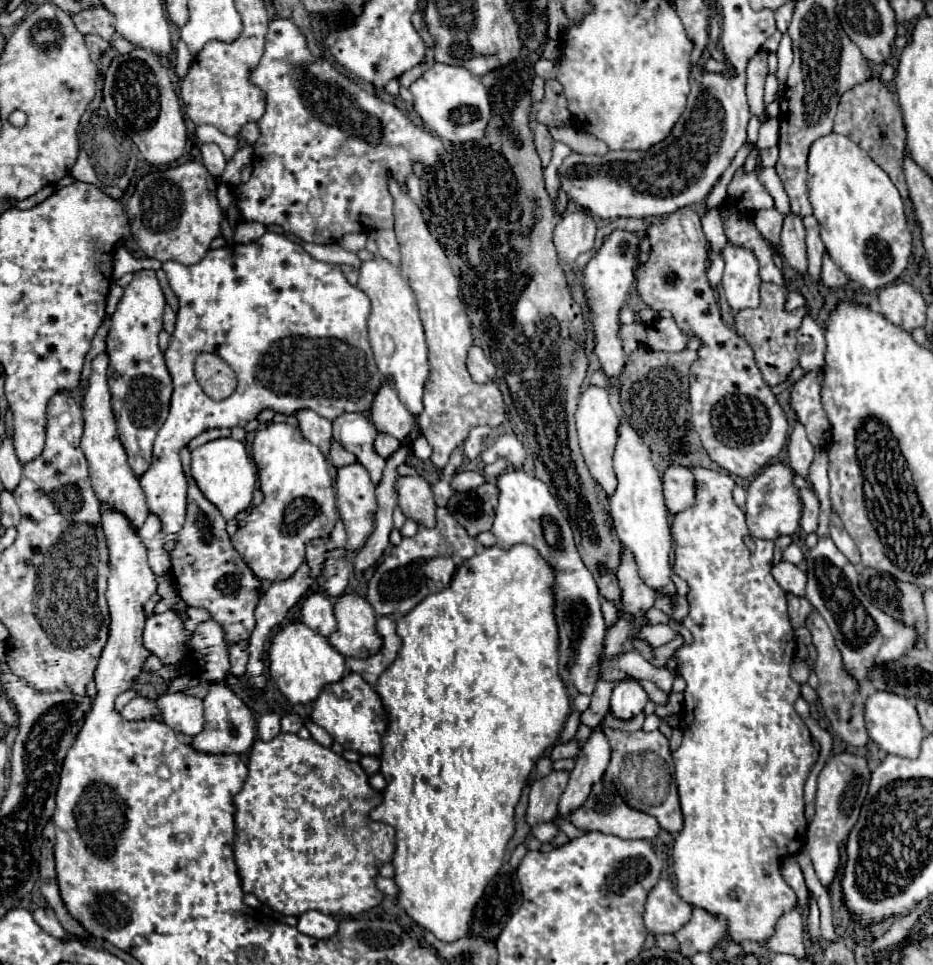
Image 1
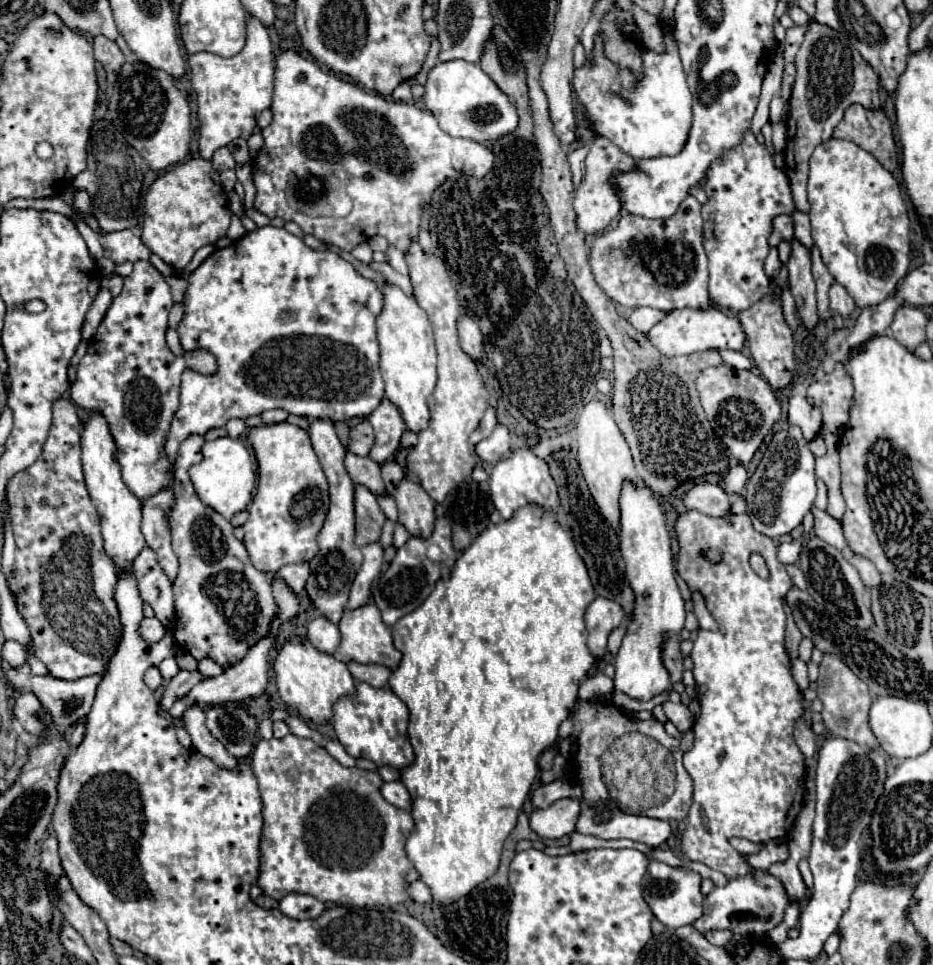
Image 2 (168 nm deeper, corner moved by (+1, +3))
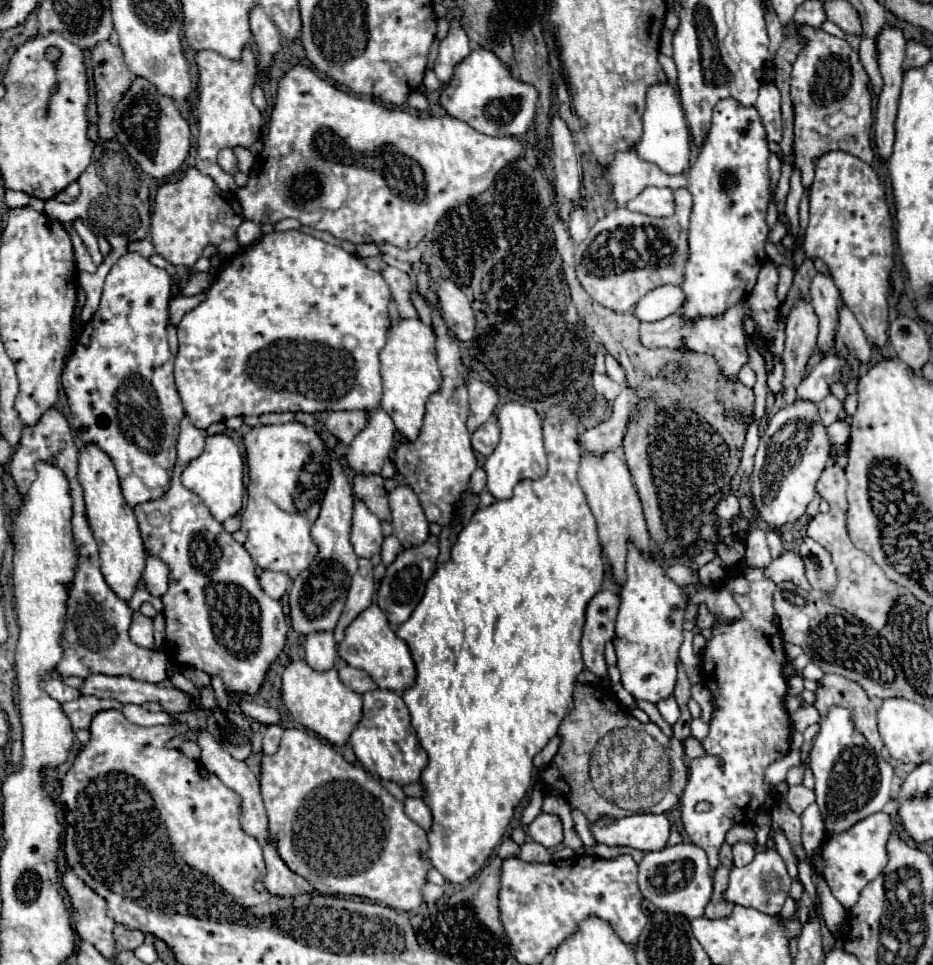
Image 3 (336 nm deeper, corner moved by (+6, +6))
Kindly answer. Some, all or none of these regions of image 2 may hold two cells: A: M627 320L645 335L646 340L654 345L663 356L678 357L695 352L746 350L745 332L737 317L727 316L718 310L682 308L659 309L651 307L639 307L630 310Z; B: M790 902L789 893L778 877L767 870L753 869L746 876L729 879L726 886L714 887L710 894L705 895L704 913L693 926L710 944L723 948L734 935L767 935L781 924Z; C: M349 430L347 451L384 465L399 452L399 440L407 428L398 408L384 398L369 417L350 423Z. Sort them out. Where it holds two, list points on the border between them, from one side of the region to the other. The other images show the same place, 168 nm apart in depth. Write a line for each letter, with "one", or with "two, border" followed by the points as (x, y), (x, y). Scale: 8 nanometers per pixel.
A: two, border (668, 310), (665, 318), (655, 323), (644, 334)
B: two, border (734, 934), (726, 928), (712, 929), (704, 935)
C: two, border (367, 418), (373, 429), (374, 436), (367, 456)

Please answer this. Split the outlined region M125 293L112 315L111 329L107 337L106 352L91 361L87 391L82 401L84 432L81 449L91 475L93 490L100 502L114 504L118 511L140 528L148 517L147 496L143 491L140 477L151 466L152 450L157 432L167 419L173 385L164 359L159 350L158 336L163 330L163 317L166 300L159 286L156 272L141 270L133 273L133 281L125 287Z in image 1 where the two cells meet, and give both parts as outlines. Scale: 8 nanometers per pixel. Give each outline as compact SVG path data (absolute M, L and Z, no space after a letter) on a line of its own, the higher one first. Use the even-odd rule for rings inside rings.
M143 269L133 273L133 281L124 291L112 315L111 329L106 339L109 356L107 377L119 437L129 456L131 468L140 478L151 466L154 441L167 419L173 392L164 352L159 350L158 344L159 333L163 330L166 300L153 270Z
M107 352L97 355L91 361L91 374L86 388L87 391L81 403L84 432L80 445L89 465L93 490L99 501L114 504L118 511L123 512L137 528L140 528L149 513L147 496L143 491L140 478L135 475L135 471L131 468L129 456L127 456L127 451L125 451L119 437L117 422L111 405L111 392L107 377L108 369L109 356L107 356Z

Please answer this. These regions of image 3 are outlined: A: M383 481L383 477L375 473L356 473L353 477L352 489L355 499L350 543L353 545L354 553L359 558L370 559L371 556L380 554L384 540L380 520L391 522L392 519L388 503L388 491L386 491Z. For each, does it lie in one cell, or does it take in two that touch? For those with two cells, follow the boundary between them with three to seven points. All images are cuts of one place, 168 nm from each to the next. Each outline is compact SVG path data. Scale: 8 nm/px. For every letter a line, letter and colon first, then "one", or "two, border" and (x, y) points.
A: two, border (355, 498), (360, 498), (379, 520)

